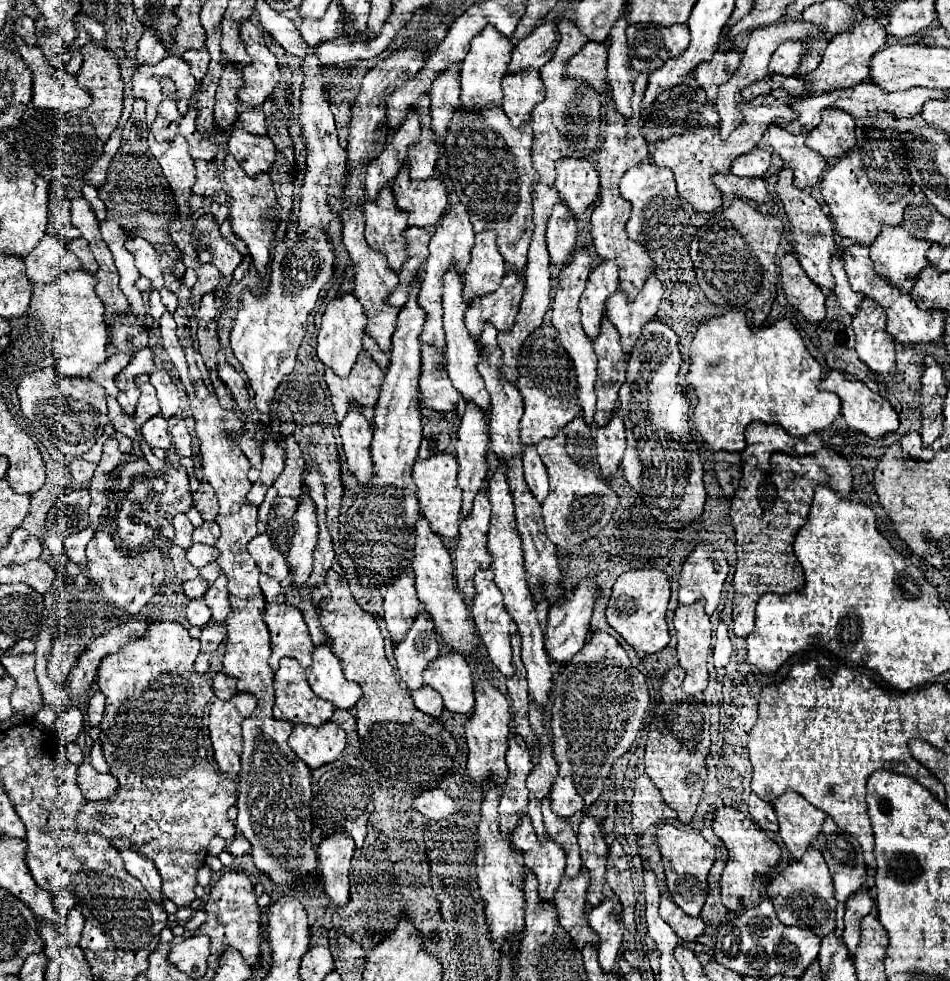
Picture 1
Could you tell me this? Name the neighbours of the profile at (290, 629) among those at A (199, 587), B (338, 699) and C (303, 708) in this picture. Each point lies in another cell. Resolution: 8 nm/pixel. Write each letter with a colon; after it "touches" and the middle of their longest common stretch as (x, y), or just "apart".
A: apart
B: touches (311, 658)
C: touches (294, 659)

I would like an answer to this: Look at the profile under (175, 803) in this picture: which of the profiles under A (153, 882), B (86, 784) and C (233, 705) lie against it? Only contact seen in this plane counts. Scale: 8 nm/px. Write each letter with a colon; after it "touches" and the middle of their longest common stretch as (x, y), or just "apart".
A: touches (144, 857)
B: touches (117, 782)
C: touches (208, 731)

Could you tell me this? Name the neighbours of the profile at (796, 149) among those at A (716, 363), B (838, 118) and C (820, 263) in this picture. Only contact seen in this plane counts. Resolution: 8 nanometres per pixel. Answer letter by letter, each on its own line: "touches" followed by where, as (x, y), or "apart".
A: apart
B: touches (813, 149)
C: touches (792, 179)

